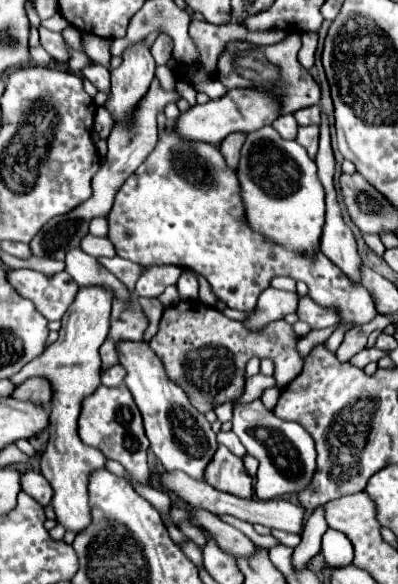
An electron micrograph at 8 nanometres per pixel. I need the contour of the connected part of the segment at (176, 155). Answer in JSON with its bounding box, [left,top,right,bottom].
[108,130,378,352]

